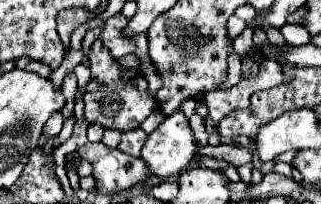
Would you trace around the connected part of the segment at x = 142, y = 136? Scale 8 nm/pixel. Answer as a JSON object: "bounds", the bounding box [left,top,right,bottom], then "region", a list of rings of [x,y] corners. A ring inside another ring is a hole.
{"bounds":[119,129,147,157],"region":[[[135,129],[135,131],[127,131],[121,135],[121,143],[119,143],[119,151],[127,153],[127,155],[133,155],[133,157],[139,157],[139,151],[143,147],[147,139],[147,133],[143,133],[143,129]]]}

